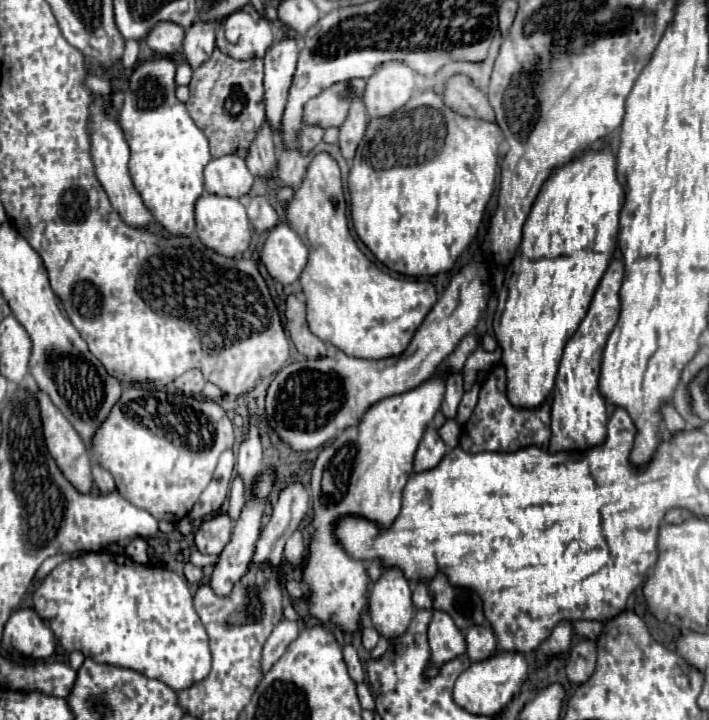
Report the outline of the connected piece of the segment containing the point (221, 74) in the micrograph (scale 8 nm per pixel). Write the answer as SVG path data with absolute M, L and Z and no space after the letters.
M215 49L207 63L193 69L189 91L187 111L195 125L207 135L211 155L239 155L245 159L253 139L265 123L263 59L237 61Z

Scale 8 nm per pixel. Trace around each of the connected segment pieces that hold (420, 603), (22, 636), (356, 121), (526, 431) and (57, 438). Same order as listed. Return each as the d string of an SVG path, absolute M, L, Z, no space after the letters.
M417 583L412 588L412 601L417 609L432 609L427 583Z
M35 609L15 611L7 625L5 635L11 637L13 647L33 659L47 659L55 651L55 635L49 625L37 615Z
M353 99L351 103L351 109L349 109L349 115L345 119L345 123L339 127L339 147L341 147L341 153L347 161L353 159L355 155L355 149L359 145L359 141L363 139L365 135L365 125L369 121L369 115L365 111L365 105L359 99Z
M495 365L485 383L479 391L479 403L471 415L471 419L463 425L459 447L467 453L481 453L481 451L495 451L495 453L515 453L519 449L535 445L549 445L551 439L551 419L549 419L551 405L541 405L537 411L531 409L515 409L505 395L505 369L503 365Z
M35 391L35 399L39 399L39 411L41 411L41 419L43 419L43 437L45 437L45 445L51 453L51 457L55 459L55 463L59 465L59 469L63 471L63 475L75 485L77 491L81 493L89 493L93 479L91 479L91 457L89 457L89 449L83 445L81 437L77 435L77 431L73 429L73 425L63 417L63 413L51 403L49 395L43 391Z

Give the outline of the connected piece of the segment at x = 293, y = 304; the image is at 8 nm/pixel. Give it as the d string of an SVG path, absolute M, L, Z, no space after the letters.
M293 295L287 297L287 327L289 327L289 337L301 355L311 359L327 355L325 343L319 337L315 337L307 327L305 301Z

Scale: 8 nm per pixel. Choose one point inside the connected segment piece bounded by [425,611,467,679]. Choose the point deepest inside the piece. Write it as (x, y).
(446, 641)

